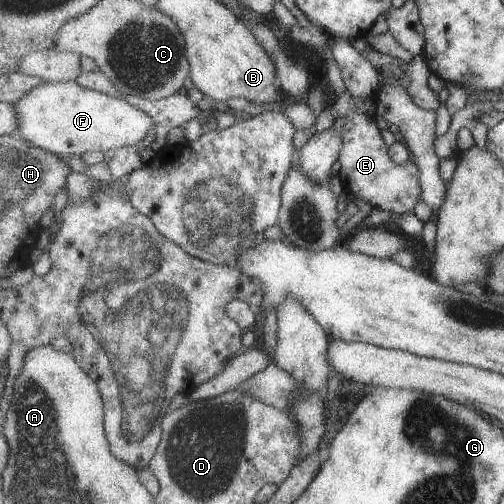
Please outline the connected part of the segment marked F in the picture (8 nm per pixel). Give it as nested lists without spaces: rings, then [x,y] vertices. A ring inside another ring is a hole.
[[[77,81],[51,82],[33,88],[17,104],[19,130],[17,136],[56,156],[104,152],[123,146],[139,145],[155,128],[155,120],[145,110],[96,90],[83,88]]]

